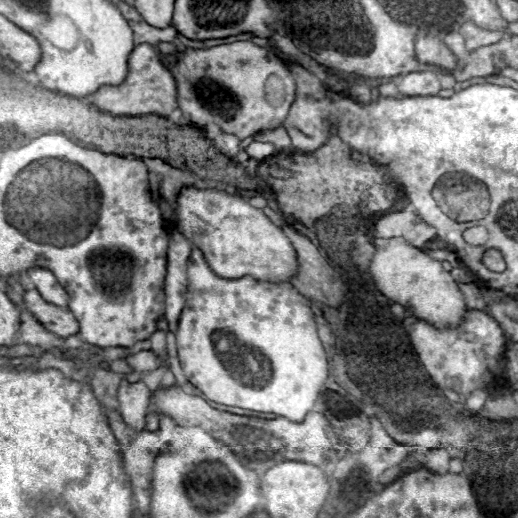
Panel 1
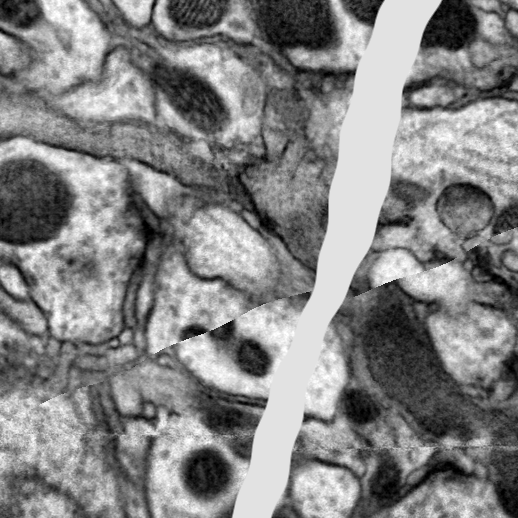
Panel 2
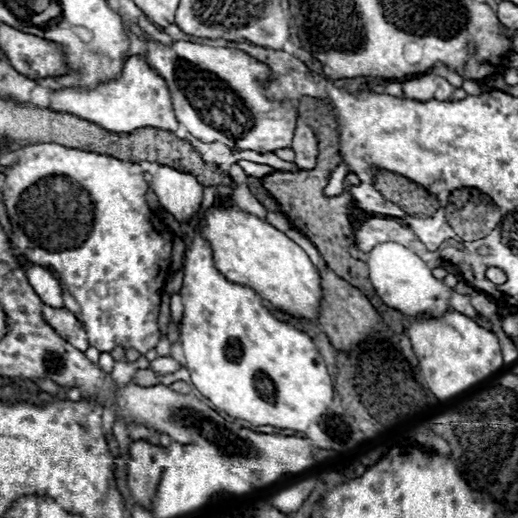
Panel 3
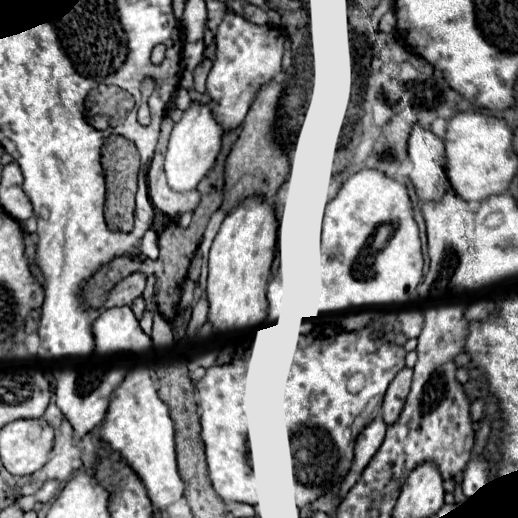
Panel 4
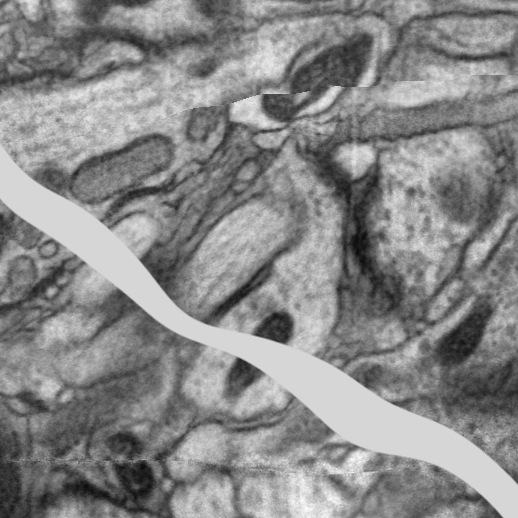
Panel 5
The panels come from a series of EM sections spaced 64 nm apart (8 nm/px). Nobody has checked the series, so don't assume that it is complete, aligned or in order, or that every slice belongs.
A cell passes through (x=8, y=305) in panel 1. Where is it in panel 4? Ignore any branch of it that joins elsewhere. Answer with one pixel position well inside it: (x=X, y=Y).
(x=423, y=491)

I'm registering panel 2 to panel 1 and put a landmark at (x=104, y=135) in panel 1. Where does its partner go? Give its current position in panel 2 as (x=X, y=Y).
(x=80, y=136)

